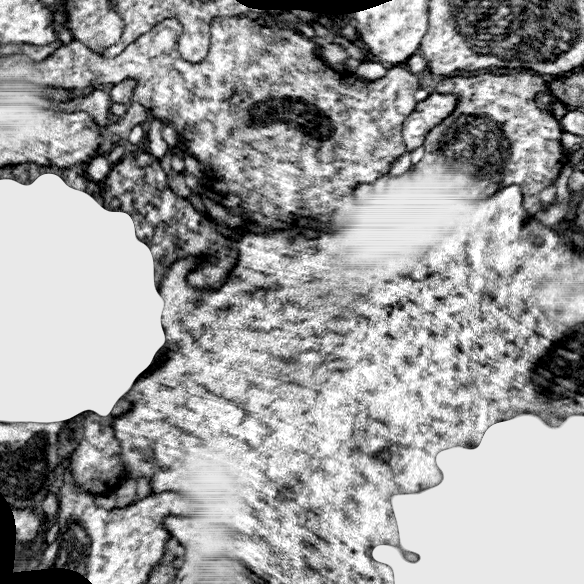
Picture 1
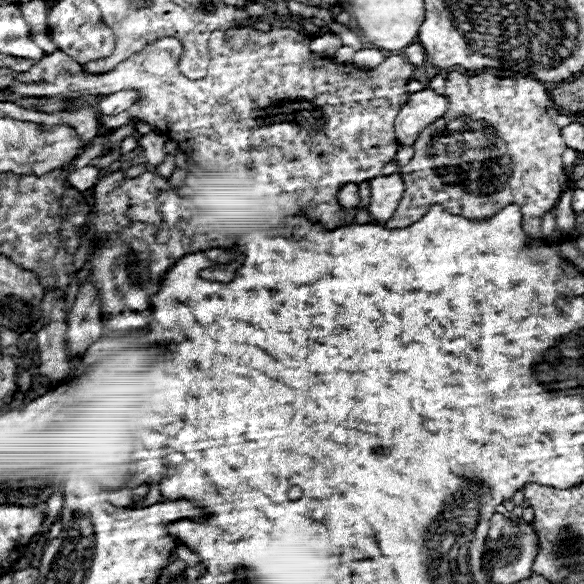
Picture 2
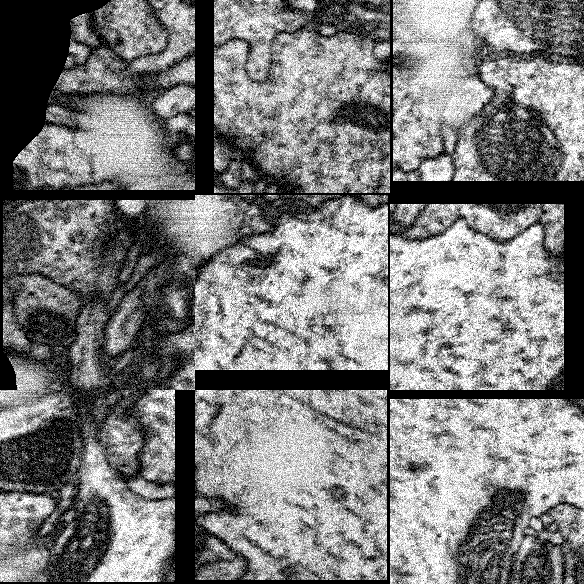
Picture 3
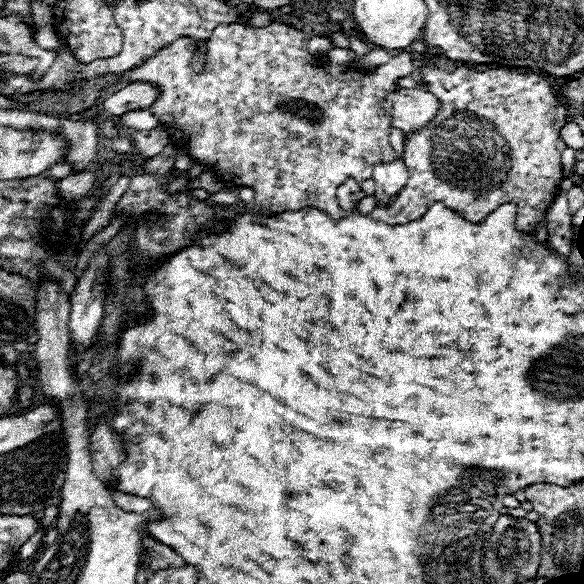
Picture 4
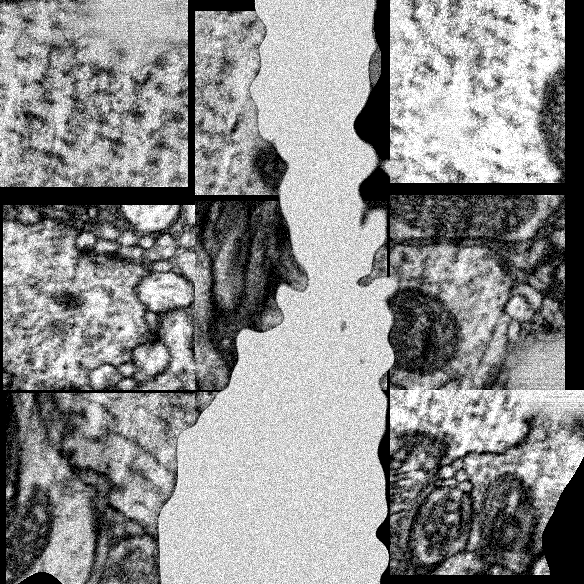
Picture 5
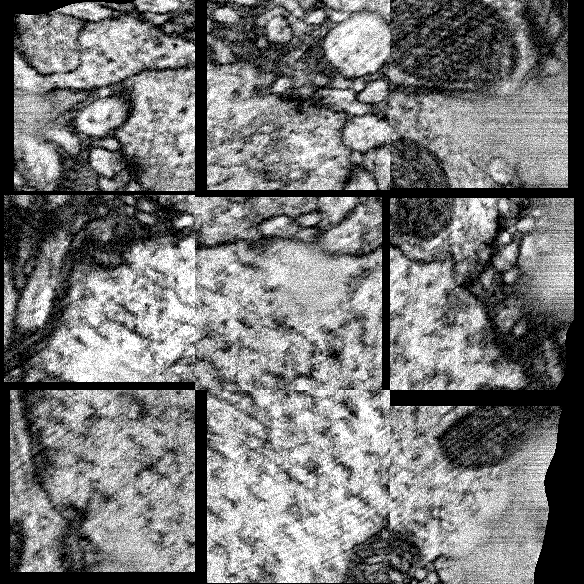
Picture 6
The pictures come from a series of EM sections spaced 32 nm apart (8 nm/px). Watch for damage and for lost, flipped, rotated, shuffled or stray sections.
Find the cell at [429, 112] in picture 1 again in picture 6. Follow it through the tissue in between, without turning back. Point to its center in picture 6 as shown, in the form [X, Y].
[362, 133]

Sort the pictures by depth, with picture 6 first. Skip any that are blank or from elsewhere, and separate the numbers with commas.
6, 5, 4, 3, 2, 1

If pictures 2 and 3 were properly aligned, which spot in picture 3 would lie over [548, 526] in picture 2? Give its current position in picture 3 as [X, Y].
[577, 550]

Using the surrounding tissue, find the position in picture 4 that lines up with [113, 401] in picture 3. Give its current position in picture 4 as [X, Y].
[105, 410]

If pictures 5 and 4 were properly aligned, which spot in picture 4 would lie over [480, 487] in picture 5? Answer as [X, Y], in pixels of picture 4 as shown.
[544, 516]

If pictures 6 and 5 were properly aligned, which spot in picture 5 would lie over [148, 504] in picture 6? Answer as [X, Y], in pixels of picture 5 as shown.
[168, 477]

